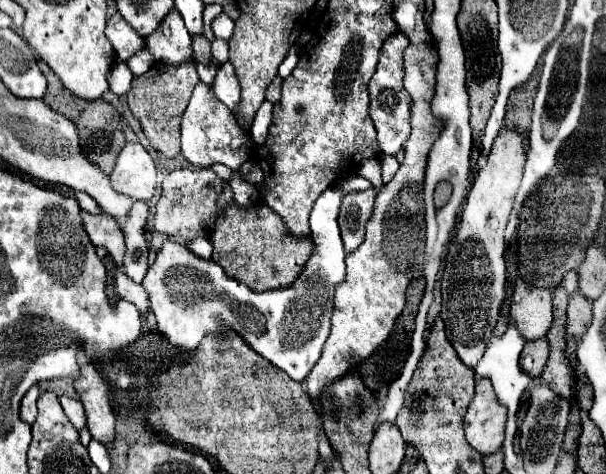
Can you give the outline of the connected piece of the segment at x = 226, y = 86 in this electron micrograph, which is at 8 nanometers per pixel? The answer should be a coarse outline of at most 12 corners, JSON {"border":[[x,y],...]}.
{"border":[[229,61],[219,65],[213,91],[231,111],[239,83]]}

